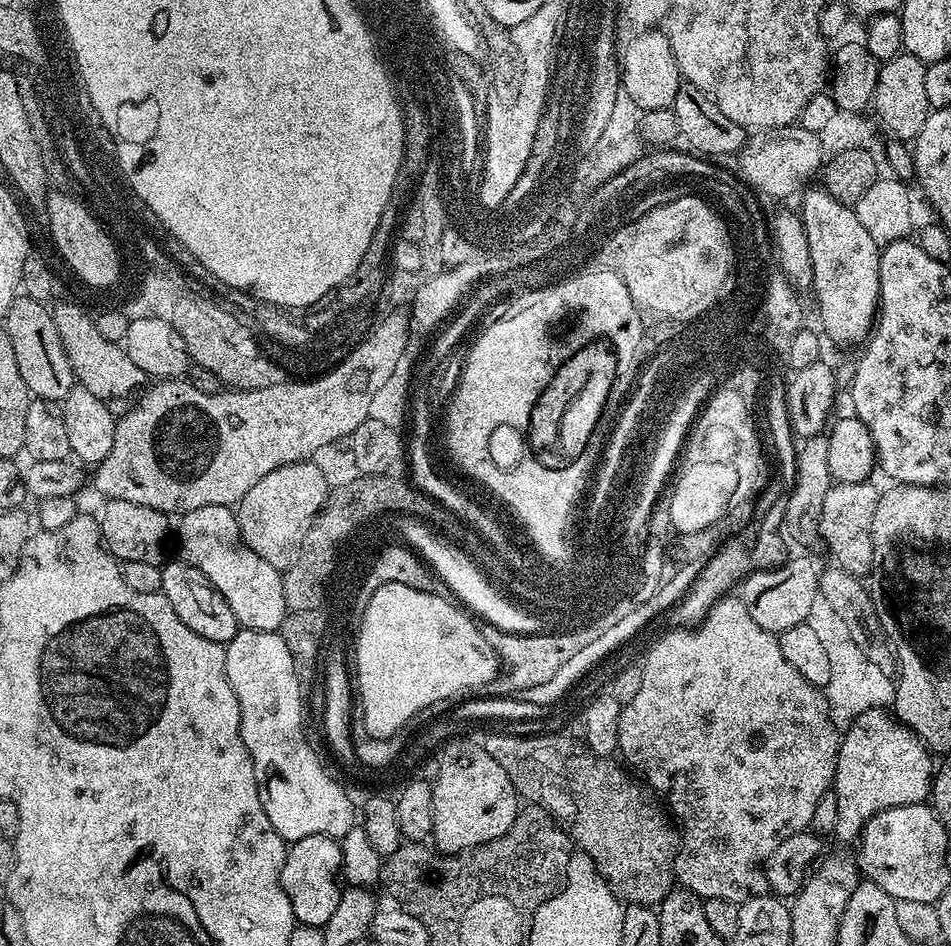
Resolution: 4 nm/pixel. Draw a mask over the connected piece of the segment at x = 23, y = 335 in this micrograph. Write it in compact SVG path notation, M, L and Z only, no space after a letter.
M17 295L10 306L2 327L10 334L10 342L14 346L14 355L18 357L18 371L22 374L22 382L26 382L29 393L41 400L62 402L78 381L68 361L66 350L62 346L62 338L58 338L56 317L48 312L41 301L29 296Z

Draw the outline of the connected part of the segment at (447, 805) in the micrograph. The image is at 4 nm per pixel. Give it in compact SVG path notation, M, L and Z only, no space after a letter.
M459 743L459 747L449 748L444 762L435 771L434 826L430 837L435 851L441 854L467 852L510 829L518 809L517 790L506 770L497 767L493 759L468 744Z

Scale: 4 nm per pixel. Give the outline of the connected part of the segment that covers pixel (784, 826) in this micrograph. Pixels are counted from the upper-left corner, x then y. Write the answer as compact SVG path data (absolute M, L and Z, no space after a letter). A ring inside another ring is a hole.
M729 594L729 595L727 595L727 596L725 596L725 598L723 598L723 599L721 599L721 600L719 600L719 601L718 601L718 603L717 603L717 604L716 604L716 605L715 605L715 606L713 606L713 608L712 608L712 609L711 609L711 610L710 610L710 612L709 612L709 614L708 614L708 616L707 616L707 617L706 617L706 618L705 618L705 620L704 620L704 622L703 622L703 623L702 623L702 624L699 624L699 625L697 625L697 626L696 626L696 627L695 627L695 628L693 628L693 629L691 629L691 628L677 628L677 629L675 629L675 630L668 630L668 631L665 631L665 632L664 632L664 634L665 634L665 636L664 636L664 637L662 637L662 638L661 638L661 640L660 640L660 641L658 641L658 642L657 642L657 644L656 644L656 645L654 645L654 646L653 646L653 648L652 648L652 649L650 649L650 650L649 650L649 652L648 652L648 657L646 657L646 658L645 658L645 660L644 660L644 661L642 661L642 686L641 686L641 687L640 687L640 689L638 689L638 695L637 695L637 696L635 696L635 698L634 698L634 699L632 699L632 701L630 701L630 703L629 703L629 704L625 704L625 705L623 705L623 707L621 707L621 709L620 709L620 721L619 721L619 722L618 722L618 752L619 752L619 755L621 755L621 754L622 754L622 755L624 755L624 756L625 756L625 758L623 758L623 759L624 759L624 760L625 760L625 761L627 761L627 763L628 763L628 764L629 764L629 765L631 765L631 767L632 767L632 768L633 768L633 769L635 769L635 771L636 771L636 772L637 772L637 773L638 773L638 771L640 771L640 772L641 772L641 774L642 774L642 775L644 775L644 776L645 776L645 778L646 778L646 779L648 779L648 780L649 780L649 782L650 782L650 783L652 783L652 788L653 788L653 790L654 790L654 791L656 791L656 792L661 792L661 794L662 794L662 795L664 795L664 800L665 800L665 802L666 802L666 803L668 803L668 808L669 808L669 809L668 809L668 808L667 808L667 811L668 811L668 812L669 812L669 813L671 813L671 815L672 815L672 816L673 816L673 817L674 817L674 820L675 820L675 816L674 816L674 815L676 815L676 820L677 820L677 821L676 821L676 820L675 820L675 823L676 823L676 824L677 824L677 825L678 825L678 851L677 851L677 854L676 854L676 878L677 878L677 881L678 881L678 884L679 884L679 887L681 887L681 888L686 888L686 889L688 889L688 891L690 891L690 892L692 892L692 893L693 893L693 894L694 894L694 895L696 895L696 896L698 896L698 897L701 897L701 898L703 898L703 899L704 899L704 900L705 900L705 901L708 901L708 902L711 902L711 900L736 900L736 901L735 901L735 902L743 902L743 901L745 901L745 900L749 900L749 898L751 898L751 897L752 897L752 896L762 896L762 895L765 895L765 893L767 893L767 892L768 892L768 891L769 891L769 886L768 886L768 878L767 878L767 876L766 876L766 874L765 874L765 873L764 873L764 865L765 865L765 863L766 863L766 862L767 862L767 860L768 860L768 859L769 859L769 858L770 858L770 854L771 854L771 853L772 853L772 852L773 852L773 850L775 850L775 849L776 849L776 848L777 848L777 846L778 846L778 845L780 845L780 844L781 844L781 843L782 843L782 842L783 842L783 841L784 841L784 840L785 840L785 839L786 839L786 838L790 838L790 837L791 837L791 836L792 836L792 835L793 835L793 834L795 834L795 833L796 833L796 832L802 832L802 831L805 831L805 829L807 829L807 828L808 828L808 827L809 827L809 825L811 825L811 823L812 823L812 819L813 819L813 818L814 818L814 806L818 806L818 798L822 798L822 794L826 794L826 793L827 793L827 792L829 792L829 790L830 790L830 789L831 789L831 788L832 788L832 787L833 787L833 784L834 784L834 781L835 781L835 779L836 779L836 755L837 755L837 754L838 754L838 750L839 750L839 749L840 749L840 737L841 737L841 733L840 733L840 732L839 732L839 731L837 731L837 732L836 732L836 729L838 729L838 724L837 724L837 722L836 722L836 721L834 721L834 720L833 720L833 719L832 719L832 714L831 714L831 708L830 708L830 706L829 706L829 705L828 705L828 702L827 702L827 698L826 698L826 696L825 696L825 695L824 695L824 693L823 693L823 691L821 691L821 689L818 689L818 688L815 688L815 687L814 687L814 686L813 686L813 685L812 685L812 684L811 684L811 683L810 683L810 682L806 682L806 678L802 678L802 674L798 674L798 670L794 670L794 666L790 666L790 662L786 662L786 658L782 658L782 646L781 646L781 645L780 645L780 642L779 642L779 639L778 639L778 636L777 636L777 633L774 633L774 632L767 632L767 631L766 631L766 630L762 630L762 626L758 626L758 622L754 622L754 618L750 618L750 610L746 610L746 606L745 606L745 605L744 605L744 603L743 603L743 602L741 602L741 600L740 600L740 598L739 598L739 595L736 595L736 594Z

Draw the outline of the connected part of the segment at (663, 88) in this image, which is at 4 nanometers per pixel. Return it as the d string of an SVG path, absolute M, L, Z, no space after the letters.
M654 27L637 31L635 35L625 48L623 45L622 55L618 60L623 95L626 100L628 96L630 103L637 104L640 112L671 108L680 89L682 77L667 31Z

